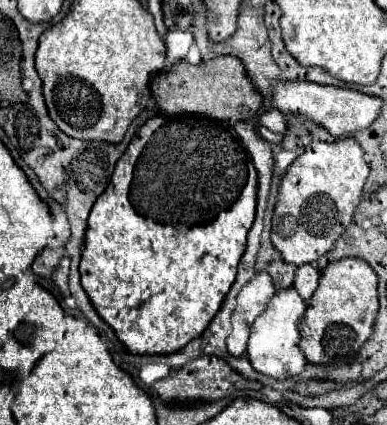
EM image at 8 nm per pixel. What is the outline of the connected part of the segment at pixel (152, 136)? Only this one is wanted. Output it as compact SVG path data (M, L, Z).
M156 117L148 119L130 141L124 155L118 159L110 187L96 199L90 217L88 217L88 231L86 231L86 245L82 251L80 261L80 273L82 273L82 287L88 293L94 309L98 315L116 331L118 339L128 347L130 353L136 355L168 355L178 349L182 349L186 343L202 335L202 331L210 325L212 317L218 313L226 293L230 291L240 257L246 249L246 233L254 221L256 215L256 197L258 197L258 171L248 155L246 149L242 149L238 137L232 133L230 125L226 121L216 123L208 121L204 123L204 129L184 129L186 120L176 118L164 119L164 125L156 129Z

